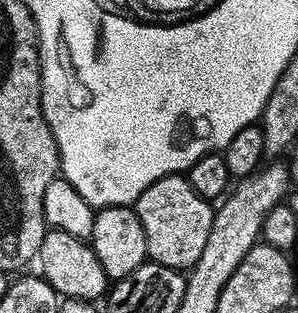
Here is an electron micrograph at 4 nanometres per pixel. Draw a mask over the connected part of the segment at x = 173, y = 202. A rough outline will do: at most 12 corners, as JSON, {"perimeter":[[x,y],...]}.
{"perimeter":[[186,175],[149,186],[133,205],[154,263],[201,262],[216,209]]}

